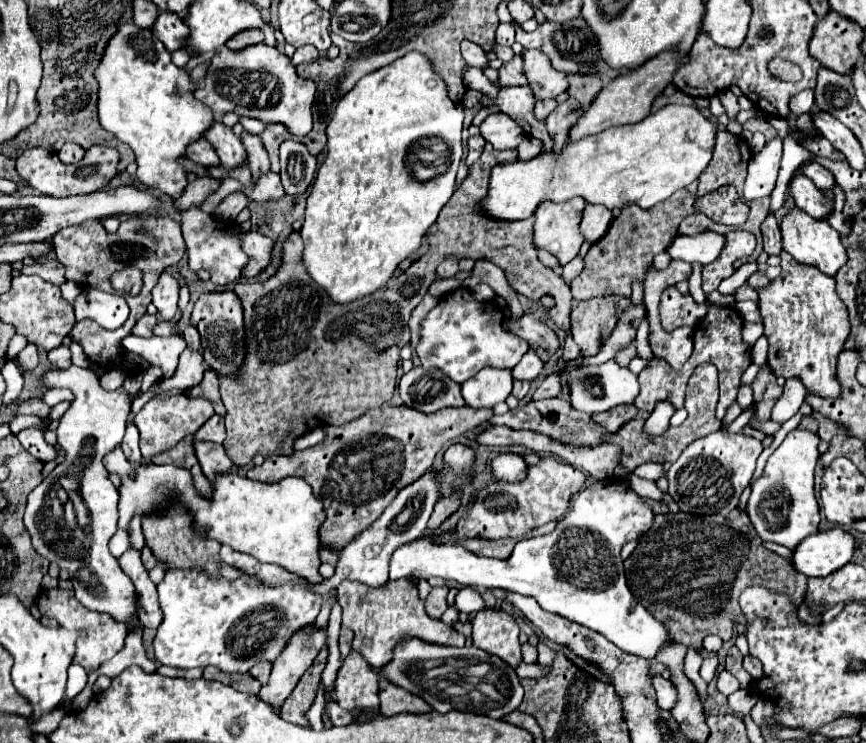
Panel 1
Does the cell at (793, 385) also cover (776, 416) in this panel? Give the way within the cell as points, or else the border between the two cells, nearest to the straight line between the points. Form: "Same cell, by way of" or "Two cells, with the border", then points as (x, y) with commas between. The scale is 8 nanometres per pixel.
Same cell, by way of (794, 404)

